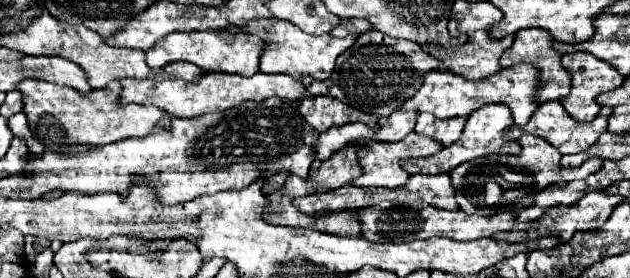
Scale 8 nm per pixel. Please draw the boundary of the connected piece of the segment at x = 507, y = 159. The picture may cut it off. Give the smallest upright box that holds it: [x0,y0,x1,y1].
[452,134,604,216]

